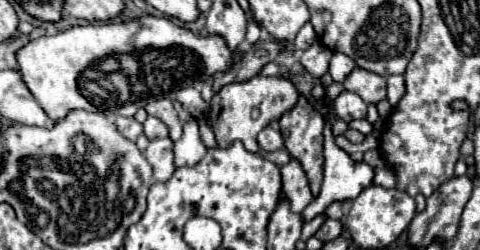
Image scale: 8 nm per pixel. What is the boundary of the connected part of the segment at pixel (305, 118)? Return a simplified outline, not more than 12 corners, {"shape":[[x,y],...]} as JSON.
{"shape":[[306,97],[284,113],[286,151],[312,195],[322,185],[322,113]]}

